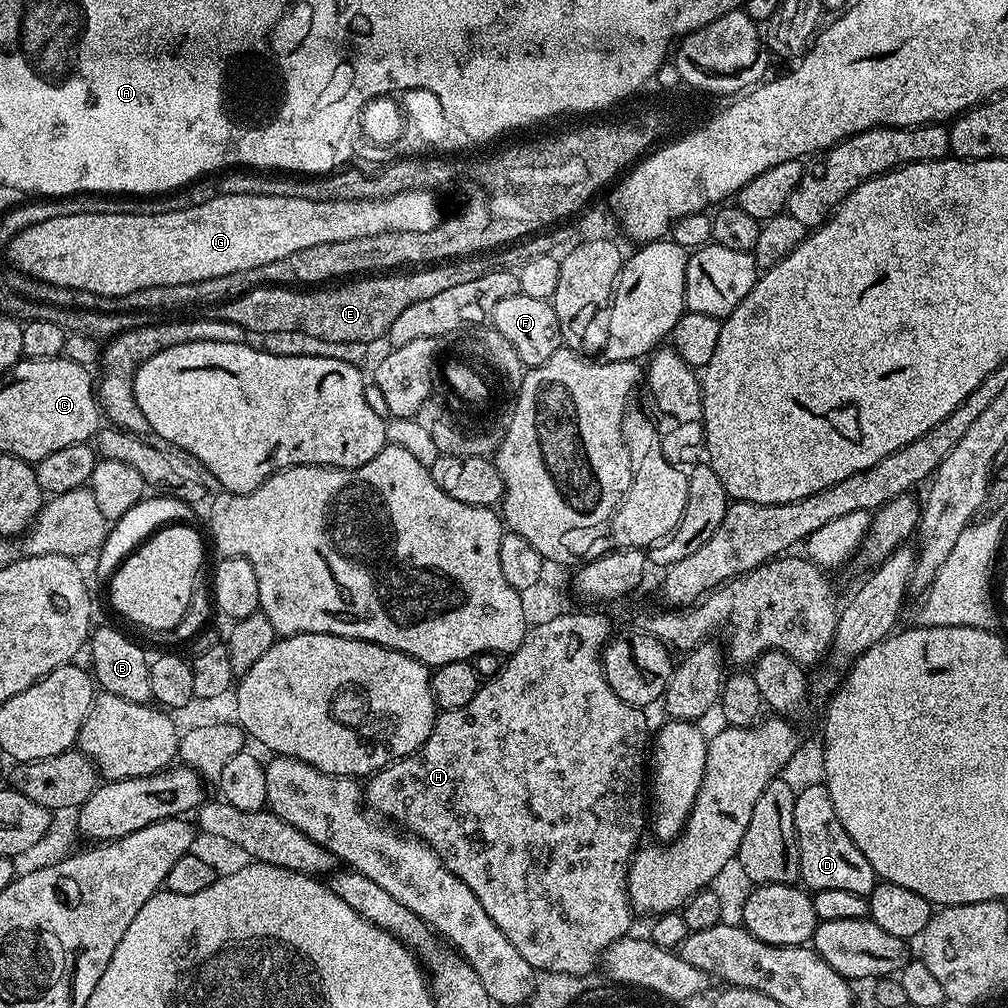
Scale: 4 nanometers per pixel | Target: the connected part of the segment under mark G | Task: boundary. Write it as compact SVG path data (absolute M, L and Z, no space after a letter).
M413 190L411 192L394 192L383 198L313 198L310 196L271 196L270 194L226 194L204 200L202 206L189 208L173 208L170 212L91 212L90 214L66 214L58 218L50 218L46 222L27 225L15 233L16 236L8 244L8 260L20 272L33 276L36 282L53 288L73 288L90 294L123 297L134 294L134 290L147 288L178 288L181 286L200 286L205 282L214 282L223 276L246 274L252 268L261 268L270 262L278 262L282 258L295 257L307 253L314 246L346 242L358 238L370 238L387 232L432 232L440 225L442 213L436 201L437 193L432 190Z

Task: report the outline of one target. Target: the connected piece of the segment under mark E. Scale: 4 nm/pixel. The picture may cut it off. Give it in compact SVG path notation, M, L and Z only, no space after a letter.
M552 230L487 254L460 258L455 262L436 262L423 270L408 270L403 274L372 274L367 278L352 278L335 286L320 286L317 292L304 292L308 290L297 290L292 286L254 286L243 296L215 305L212 314L217 320L225 320L255 332L301 328L306 334L326 338L326 342L370 342L381 339L398 314L406 310L406 306L422 298L434 298L434 294L442 294L442 290L450 286L474 282L474 278L482 278L482 274L519 269L530 258L543 252L552 252L559 244L560 236L556 230Z

